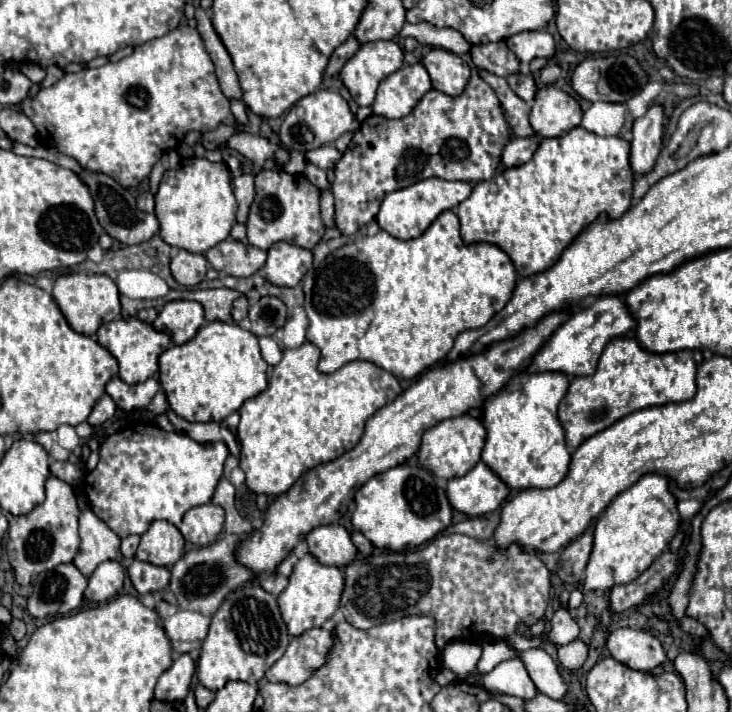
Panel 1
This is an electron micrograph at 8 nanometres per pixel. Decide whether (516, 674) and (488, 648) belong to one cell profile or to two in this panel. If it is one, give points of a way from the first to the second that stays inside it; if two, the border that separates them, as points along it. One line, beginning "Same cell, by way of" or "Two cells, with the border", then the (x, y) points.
Two cells, with the border (481, 685), (482, 676), (489, 674), (500, 662), (510, 659), (511, 657), (518, 656)

